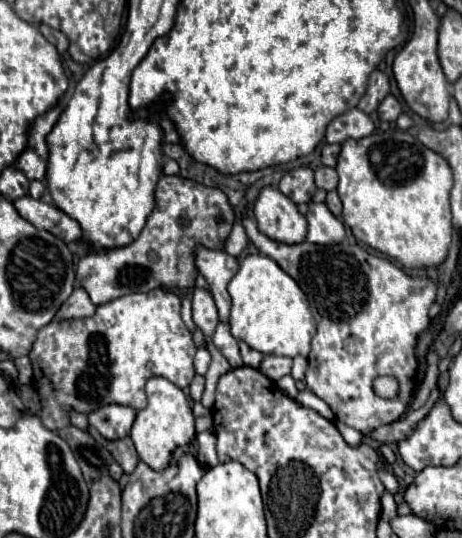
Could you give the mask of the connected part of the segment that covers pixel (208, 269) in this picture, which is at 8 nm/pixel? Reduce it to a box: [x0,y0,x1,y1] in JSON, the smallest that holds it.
[193,244,237,322]

